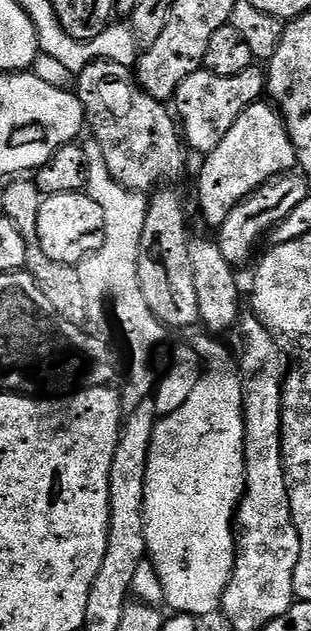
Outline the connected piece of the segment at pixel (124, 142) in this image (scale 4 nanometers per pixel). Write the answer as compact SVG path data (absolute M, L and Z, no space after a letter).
M99 60L83 69L76 80L75 91L85 108L88 131L93 131L92 139L103 150L115 182L133 192L149 194L184 170L186 149L178 121L162 101L151 98L137 85L133 68Z

